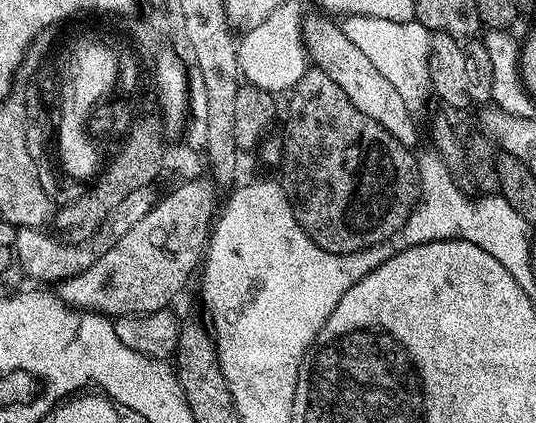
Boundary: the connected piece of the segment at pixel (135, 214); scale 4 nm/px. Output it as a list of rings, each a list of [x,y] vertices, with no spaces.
[[[147,188],[126,195],[126,199],[122,199],[122,203],[118,203],[118,207],[111,209],[108,218],[101,223],[98,231],[87,241],[79,243],[66,241],[51,232],[49,232],[50,234],[43,233],[45,230],[40,227],[17,228],[16,261],[20,265],[21,274],[25,278],[33,277],[36,281],[59,283],[79,273],[85,273],[97,259],[106,255],[106,251],[110,251],[110,247],[114,247],[114,243],[118,243],[118,239],[122,239],[122,235],[126,235],[126,231],[130,231],[130,227],[134,227],[134,223],[138,223],[138,219],[142,219],[142,215],[146,215],[152,210],[154,204],[152,192],[151,188]]]

